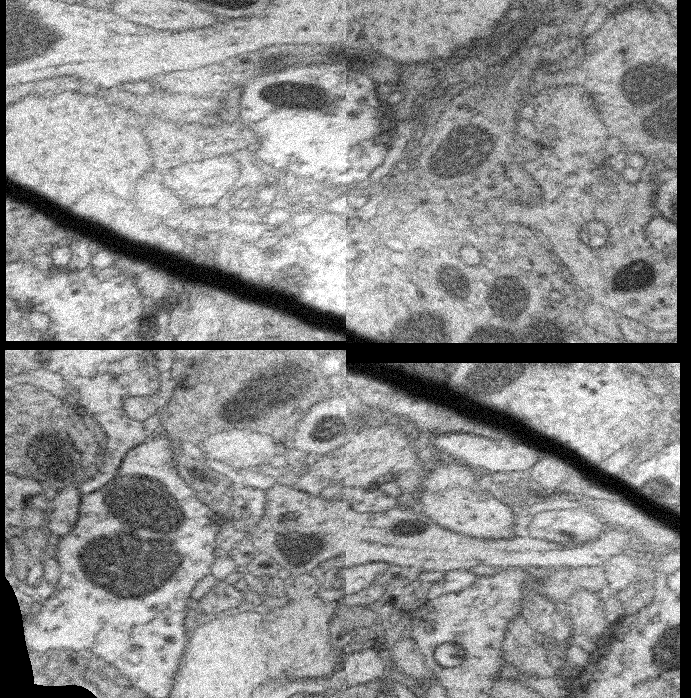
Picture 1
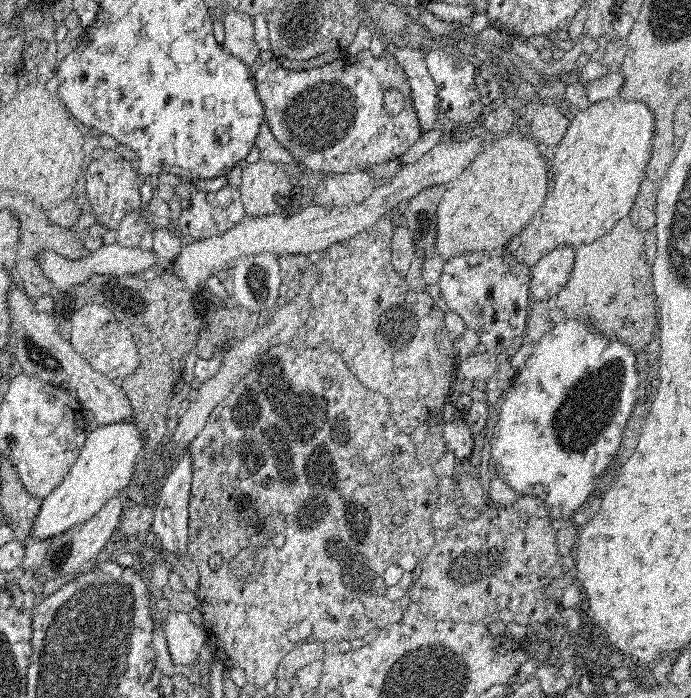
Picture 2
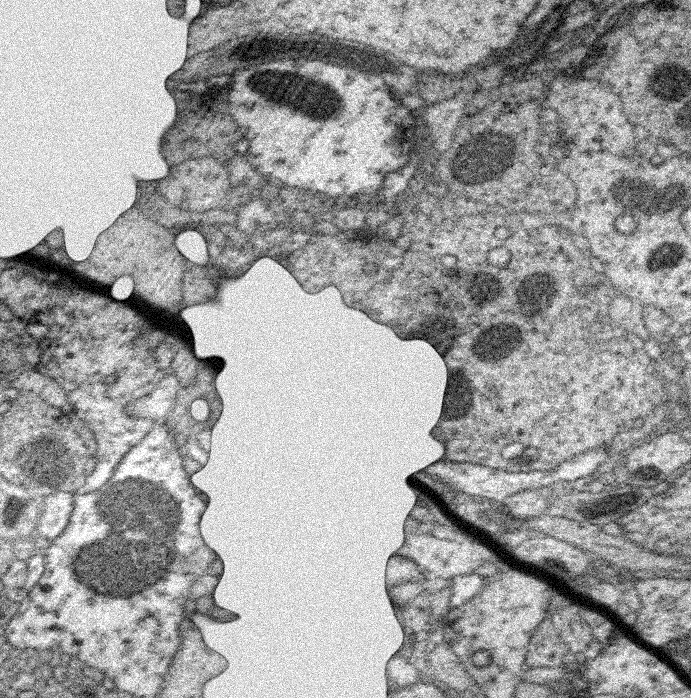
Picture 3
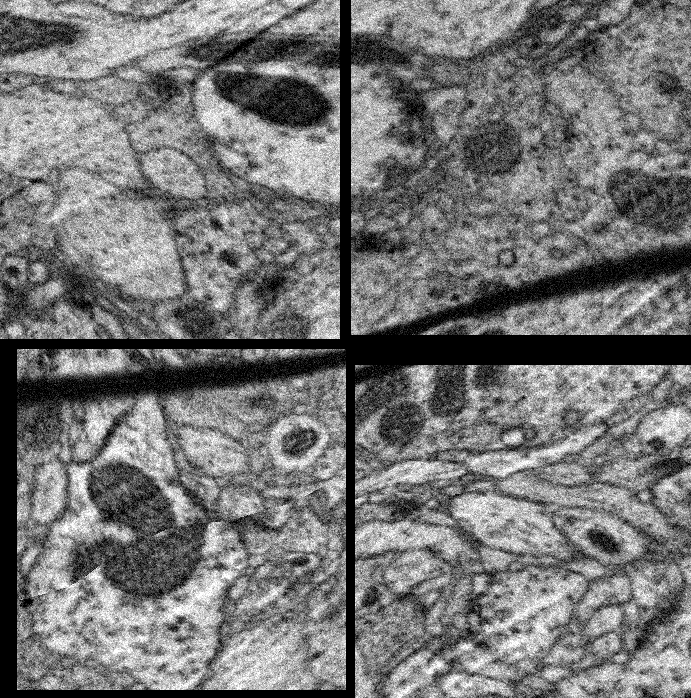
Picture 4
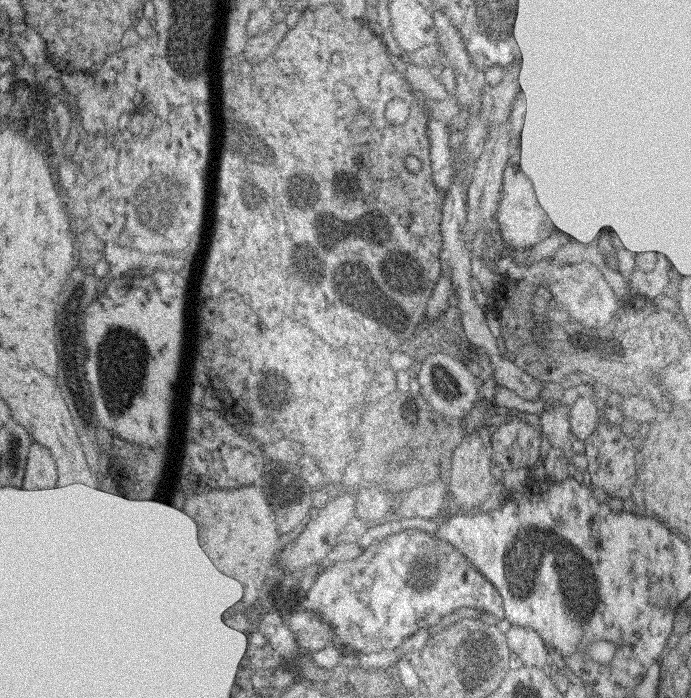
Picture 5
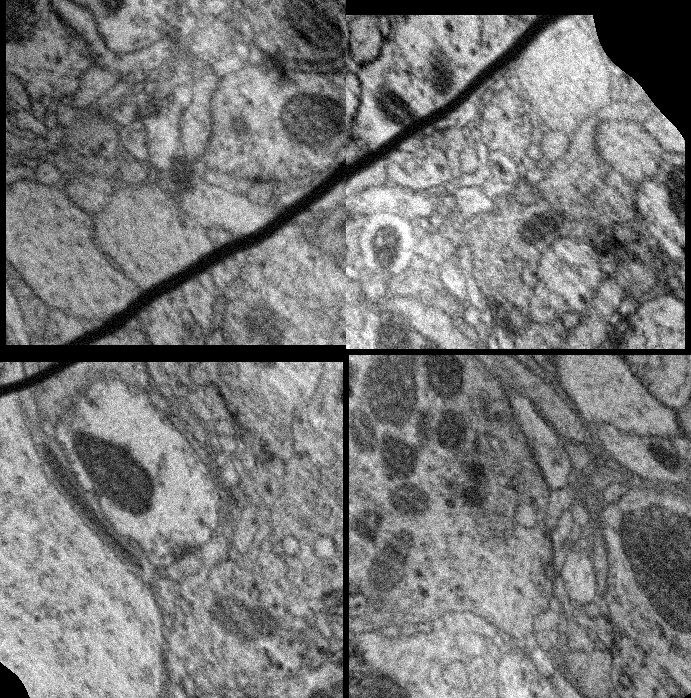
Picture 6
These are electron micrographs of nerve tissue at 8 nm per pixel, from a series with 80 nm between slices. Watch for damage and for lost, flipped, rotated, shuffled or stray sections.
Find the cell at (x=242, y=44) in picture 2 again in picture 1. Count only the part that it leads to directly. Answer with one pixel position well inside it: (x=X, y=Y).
(x=63, y=517)

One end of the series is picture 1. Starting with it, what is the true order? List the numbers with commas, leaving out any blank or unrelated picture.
1, 3, 4, 5, 6, 2

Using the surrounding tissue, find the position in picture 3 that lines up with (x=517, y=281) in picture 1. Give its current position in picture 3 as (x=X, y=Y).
(x=544, y=276)

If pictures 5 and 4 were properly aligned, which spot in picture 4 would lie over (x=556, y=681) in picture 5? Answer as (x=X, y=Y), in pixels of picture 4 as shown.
(x=23, y=540)

